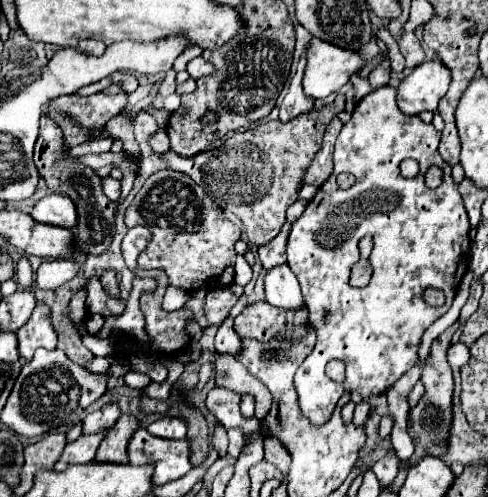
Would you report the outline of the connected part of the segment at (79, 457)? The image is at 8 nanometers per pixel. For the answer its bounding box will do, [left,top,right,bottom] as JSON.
[53,432,105,472]

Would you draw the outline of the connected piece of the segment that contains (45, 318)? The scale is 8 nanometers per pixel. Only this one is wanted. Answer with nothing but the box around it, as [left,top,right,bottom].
[17,304,57,360]

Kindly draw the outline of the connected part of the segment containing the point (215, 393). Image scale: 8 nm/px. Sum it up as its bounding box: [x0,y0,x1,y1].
[207,388,257,434]

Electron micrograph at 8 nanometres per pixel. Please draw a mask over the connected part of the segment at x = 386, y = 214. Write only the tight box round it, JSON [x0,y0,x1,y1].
[287,86,471,426]

